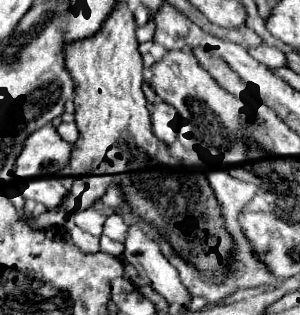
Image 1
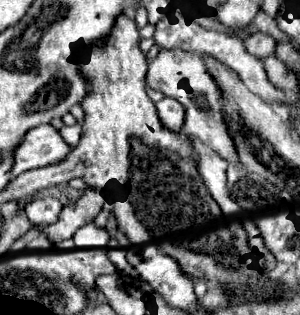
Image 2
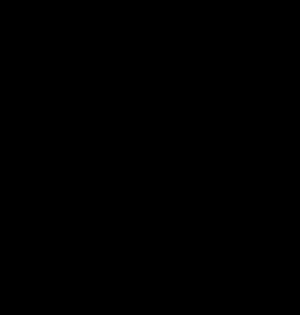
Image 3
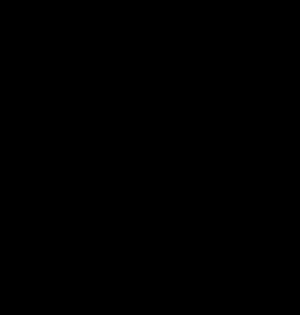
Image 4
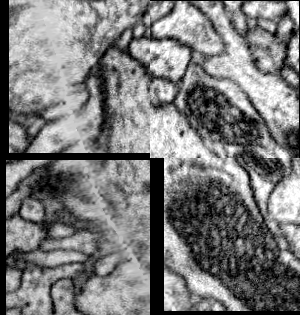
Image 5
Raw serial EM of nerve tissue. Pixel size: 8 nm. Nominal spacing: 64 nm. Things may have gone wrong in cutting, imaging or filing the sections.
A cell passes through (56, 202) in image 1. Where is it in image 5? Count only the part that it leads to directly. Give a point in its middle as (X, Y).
(32, 211)

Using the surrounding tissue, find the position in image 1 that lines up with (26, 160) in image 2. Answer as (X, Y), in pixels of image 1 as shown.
(20, 169)

